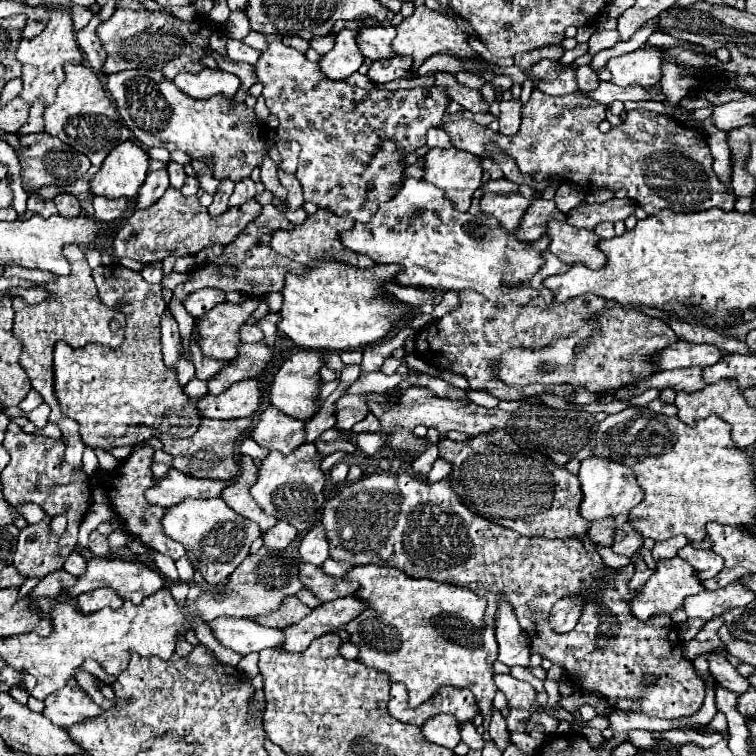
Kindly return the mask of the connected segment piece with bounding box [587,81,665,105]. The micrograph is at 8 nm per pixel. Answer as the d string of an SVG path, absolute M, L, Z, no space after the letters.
M601 81L599 87L593 93L587 93L593 101L609 105L613 101L643 101L643 99L653 99L653 101L665 101L663 91L649 91L645 93L645 87L617 87L615 83L605 83Z

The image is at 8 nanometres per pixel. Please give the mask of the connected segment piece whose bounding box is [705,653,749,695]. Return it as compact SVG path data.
M707 653L705 655L709 661L709 673L711 677L725 689L735 691L737 695L745 693L745 689L749 689L749 681L745 677L741 677L737 673L737 669L719 653Z

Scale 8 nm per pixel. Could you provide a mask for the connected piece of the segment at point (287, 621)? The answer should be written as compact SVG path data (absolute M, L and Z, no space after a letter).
M289 597L285 601L285 605L281 605L281 609L269 617L265 617L265 621L259 621L265 627L275 627L275 629L285 629L289 625L299 623L303 617L307 617L311 613L311 609L307 605L303 605L297 597Z

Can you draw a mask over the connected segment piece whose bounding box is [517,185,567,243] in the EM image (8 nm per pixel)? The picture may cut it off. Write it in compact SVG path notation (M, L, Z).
M521 185L519 193L533 201L529 213L525 213L525 217L521 221L521 229L517 229L517 237L521 237L521 241L529 241L529 243L537 241L539 237L543 237L547 233L547 223L549 221L565 221L567 219L567 213L561 213L555 207L555 201L535 199L531 187Z

